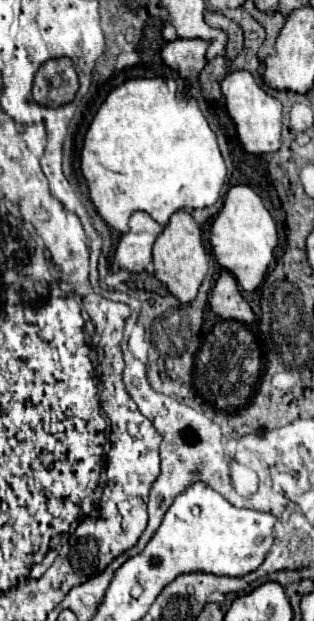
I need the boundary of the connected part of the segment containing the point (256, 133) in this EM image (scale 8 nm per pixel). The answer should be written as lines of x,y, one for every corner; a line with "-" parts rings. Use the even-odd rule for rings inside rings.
230,72
222,80
222,94
226,100
226,110
236,124
238,138
246,152
250,154
268,154
280,148
280,130
282,130
282,104
266,94
250,76
250,72

